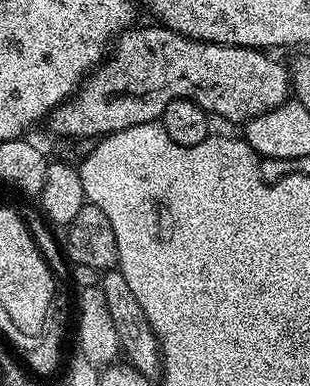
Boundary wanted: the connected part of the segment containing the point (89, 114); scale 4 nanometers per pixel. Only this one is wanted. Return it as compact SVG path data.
M149 23L143 29L139 27L131 27L118 38L113 46L112 52L107 56L106 60L87 76L82 82L77 93L66 102L65 105L59 105L48 118L48 126L54 133L59 133L62 137L94 137L93 139L101 139L107 133L115 133L116 131L124 131L128 127L136 127L137 125L149 125L157 122L162 116L164 107L168 107L168 103L172 99L188 99L192 103L196 103L207 113L216 116L223 116L224 119L232 120L237 123L247 123L256 116L262 116L266 112L272 111L274 108L280 107L286 103L292 93L292 82L290 79L290 70L285 64L281 65L277 61L277 56L271 55L269 52L261 49L245 49L244 47L236 47L235 45L217 45L216 43L208 43L207 41L193 41L184 35L180 35L176 31L167 29L158 23Z

